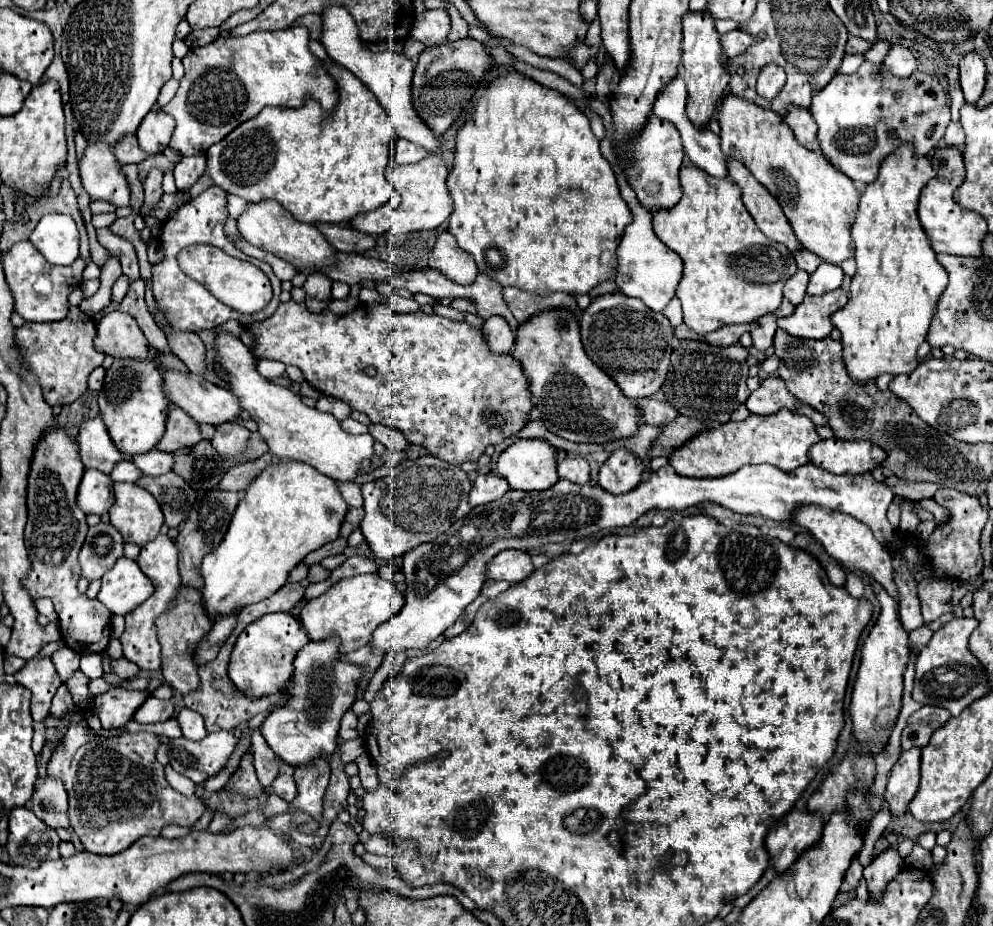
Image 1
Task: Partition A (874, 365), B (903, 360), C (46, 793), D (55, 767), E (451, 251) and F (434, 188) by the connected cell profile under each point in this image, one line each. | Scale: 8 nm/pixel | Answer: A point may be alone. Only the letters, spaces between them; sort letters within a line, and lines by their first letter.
A B
C
D
E
F

